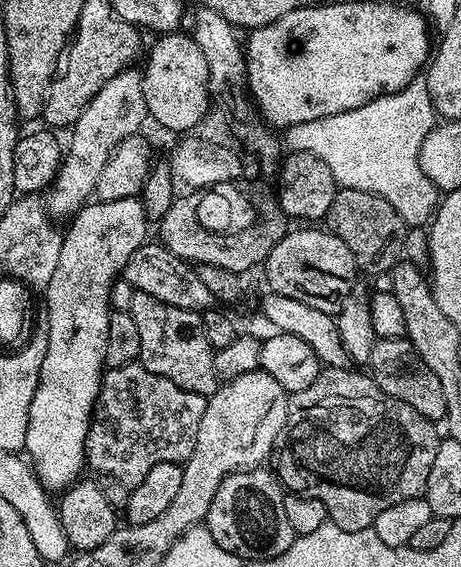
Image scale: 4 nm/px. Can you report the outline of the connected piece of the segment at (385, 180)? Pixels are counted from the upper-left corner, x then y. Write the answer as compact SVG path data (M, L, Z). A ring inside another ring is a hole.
M415 78L403 89L381 94L350 112L335 113L334 116L319 117L318 120L304 121L287 127L282 138L289 151L308 151L325 161L339 187L369 191L382 196L409 227L420 228L431 221L436 207L439 206L440 191L419 165L421 146L435 125L436 113L430 100L429 89L422 78Z

